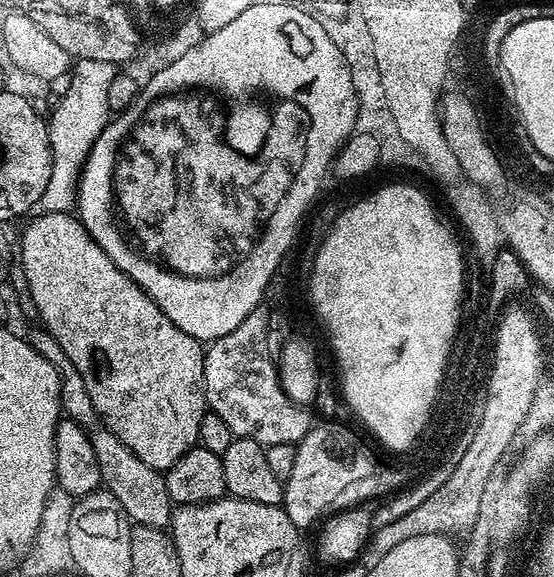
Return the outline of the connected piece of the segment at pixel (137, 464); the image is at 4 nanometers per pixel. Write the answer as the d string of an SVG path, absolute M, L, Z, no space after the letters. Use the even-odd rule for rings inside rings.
M35 326L28 333L30 345L48 360L56 370L60 378L60 398L62 399L62 411L69 419L77 422L85 432L90 434L92 450L96 450L96 462L100 462L100 474L105 491L110 492L120 502L120 506L126 511L126 517L134 524L143 524L153 528L165 529L173 515L174 505L170 501L165 475L157 472L152 466L144 466L140 458L112 430L107 428L98 419L96 406L92 406L92 398L88 398L88 386L84 386L84 378L80 378L80 370L68 362L68 354L60 350L60 342L52 338L52 334L40 326Z

